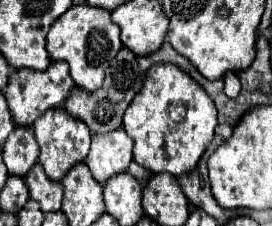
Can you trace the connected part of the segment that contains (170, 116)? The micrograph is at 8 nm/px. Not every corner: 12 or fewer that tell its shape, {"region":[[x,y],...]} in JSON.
{"region":[[156,64],[124,114],[134,162],[182,176],[218,126],[210,96]]}

